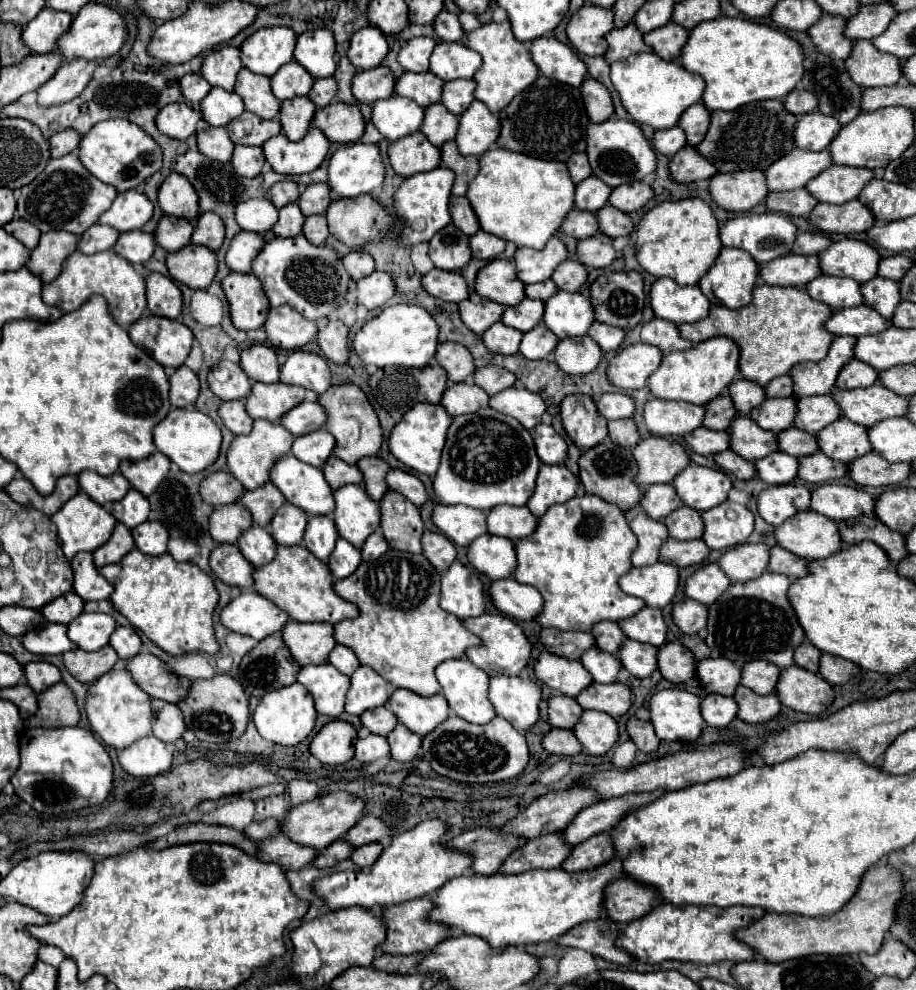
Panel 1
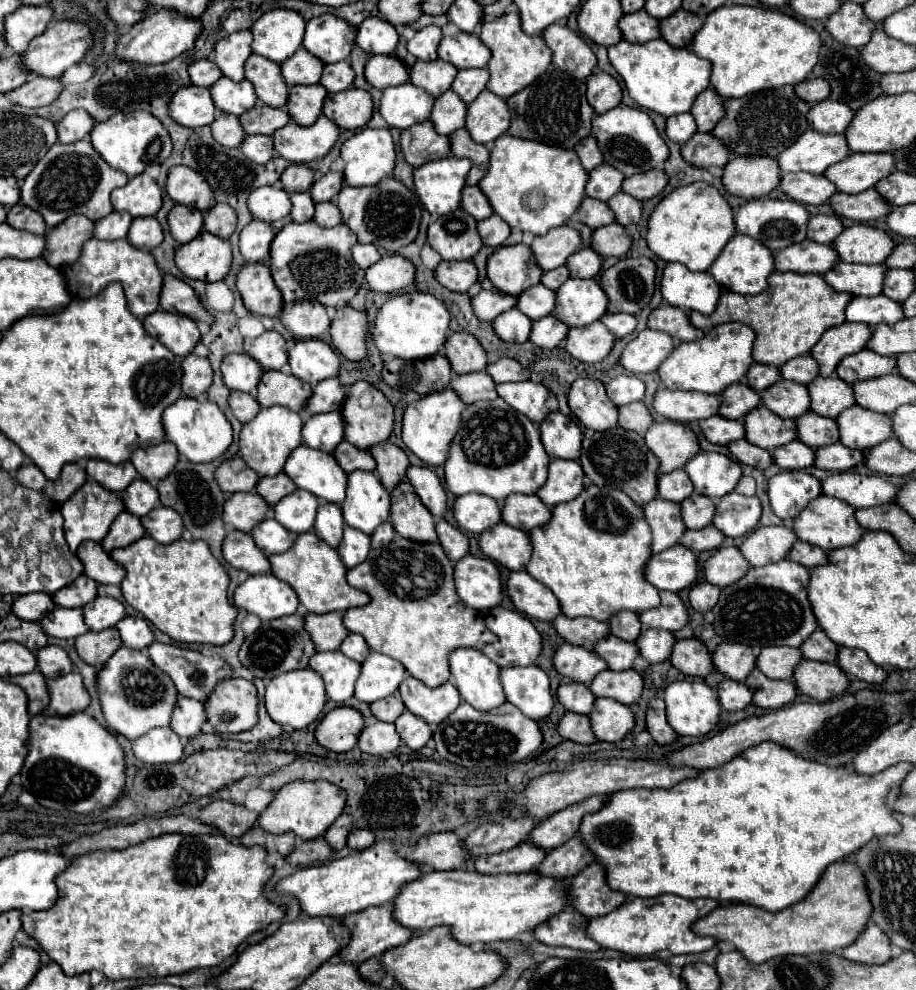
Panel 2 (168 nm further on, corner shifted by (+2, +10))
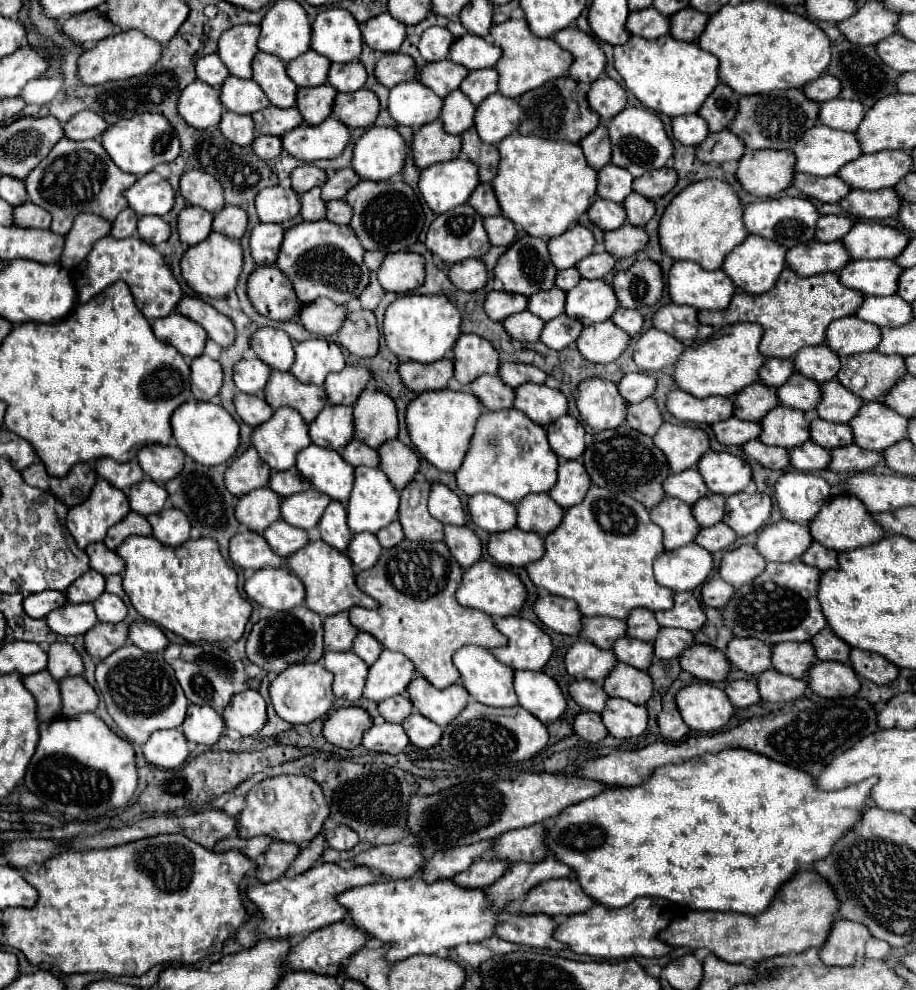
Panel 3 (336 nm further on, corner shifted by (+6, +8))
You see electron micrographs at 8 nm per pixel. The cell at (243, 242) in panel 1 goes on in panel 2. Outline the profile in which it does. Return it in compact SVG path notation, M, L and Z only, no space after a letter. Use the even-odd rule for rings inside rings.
M253 220L251 224L247 224L241 232L241 238L239 238L243 258L247 262L269 260L269 248L271 248L273 236L275 236L275 230L267 222Z

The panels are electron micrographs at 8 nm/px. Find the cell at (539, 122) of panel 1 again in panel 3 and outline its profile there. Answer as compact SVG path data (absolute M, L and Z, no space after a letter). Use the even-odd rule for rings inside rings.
M569 76L555 78L535 90L529 90L517 102L523 108L523 120L519 126L519 134L523 136L541 136L547 140L565 140L577 144L599 124L599 116L589 108L585 92Z

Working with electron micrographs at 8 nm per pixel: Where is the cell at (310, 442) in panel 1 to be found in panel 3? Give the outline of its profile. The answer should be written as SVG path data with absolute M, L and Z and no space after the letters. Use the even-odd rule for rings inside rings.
M327 404L317 420L309 424L309 436L311 442L321 448L341 450L353 438L351 406Z

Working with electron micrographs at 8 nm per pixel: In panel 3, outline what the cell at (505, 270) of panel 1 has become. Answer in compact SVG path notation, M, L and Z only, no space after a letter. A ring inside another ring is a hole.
M523 236L517 242L513 242L507 252L503 252L493 268L493 274L497 280L503 282L503 290L505 292L515 292L515 294L523 294L523 296L531 296L537 290L549 290L555 286L555 274L557 270L553 268L553 264L549 262L549 254L547 254L547 242L541 238L533 238L533 236Z

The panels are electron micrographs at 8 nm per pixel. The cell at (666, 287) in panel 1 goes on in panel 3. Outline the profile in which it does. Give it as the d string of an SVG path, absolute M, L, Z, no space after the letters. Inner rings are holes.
M675 262L669 270L667 286L669 286L669 296L673 304L693 306L697 310L723 310L729 306L731 296L735 292L733 282L721 270L713 270L713 272L701 270L697 262Z

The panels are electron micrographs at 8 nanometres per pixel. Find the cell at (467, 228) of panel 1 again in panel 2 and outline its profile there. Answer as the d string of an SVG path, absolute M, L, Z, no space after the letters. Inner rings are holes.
M465 186L461 208L465 212L469 212L475 220L485 220L493 214L493 208L491 208L489 200L483 196L479 186Z

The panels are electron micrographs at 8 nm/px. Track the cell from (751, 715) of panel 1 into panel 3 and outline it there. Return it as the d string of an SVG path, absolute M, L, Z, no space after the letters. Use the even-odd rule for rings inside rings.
M765 670L757 676L757 686L763 702L791 702L805 694L807 682L793 680L777 670Z

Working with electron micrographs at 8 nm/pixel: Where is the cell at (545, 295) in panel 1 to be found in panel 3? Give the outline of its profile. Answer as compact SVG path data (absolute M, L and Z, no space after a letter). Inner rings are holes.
M577 268L559 270L559 272L557 272L557 278L555 278L555 286L567 292L567 290L571 290L571 288L573 288L573 286L575 286L579 280L581 280L581 276L579 276Z

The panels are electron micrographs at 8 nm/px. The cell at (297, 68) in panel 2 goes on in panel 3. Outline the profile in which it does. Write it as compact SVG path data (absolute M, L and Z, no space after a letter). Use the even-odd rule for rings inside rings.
M307 50L305 54L297 56L287 64L287 76L297 86L321 86L325 84L327 72L331 62L325 56L319 56L313 50Z

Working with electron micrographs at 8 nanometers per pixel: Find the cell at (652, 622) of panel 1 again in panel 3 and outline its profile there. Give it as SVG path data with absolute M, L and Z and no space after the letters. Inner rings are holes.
M679 592L673 596L673 608L667 612L655 612L661 628L683 628L695 632L703 626L705 614L699 600L691 592Z

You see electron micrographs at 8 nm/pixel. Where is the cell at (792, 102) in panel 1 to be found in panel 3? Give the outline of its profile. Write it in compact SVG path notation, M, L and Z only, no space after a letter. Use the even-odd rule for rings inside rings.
M825 76L825 78L817 78L809 84L803 86L803 94L813 100L813 102L825 102L825 100L833 100L839 96L839 88L841 84L837 82L835 76Z

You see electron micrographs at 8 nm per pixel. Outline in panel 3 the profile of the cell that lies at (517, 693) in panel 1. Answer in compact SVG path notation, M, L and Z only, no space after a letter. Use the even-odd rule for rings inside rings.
M517 670L513 678L513 688L519 704L543 724L557 720L565 712L565 694L545 672Z

